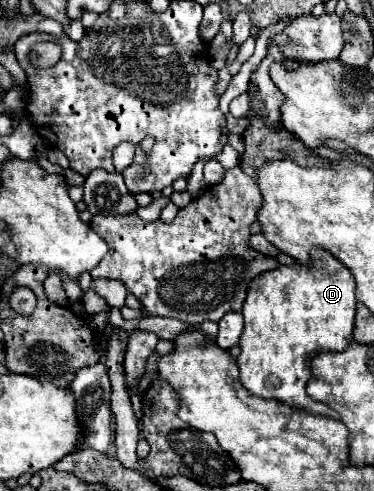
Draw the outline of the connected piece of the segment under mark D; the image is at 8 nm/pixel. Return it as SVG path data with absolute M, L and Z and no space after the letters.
M312 248L312 262L310 264L294 264L294 266L278 266L270 272L260 274L258 278L248 284L248 296L244 300L242 316L244 316L244 332L240 336L240 380L250 394L262 398L274 398L286 402L292 408L302 408L312 414L324 414L336 418L326 404L312 400L306 394L306 382L310 380L310 366L308 354L318 352L342 352L352 342L352 328L354 328L354 314L356 314L356 298L354 298L354 276L350 270L336 260L324 248Z

